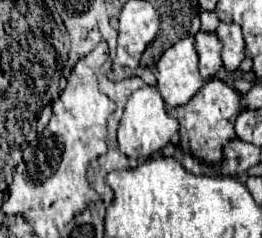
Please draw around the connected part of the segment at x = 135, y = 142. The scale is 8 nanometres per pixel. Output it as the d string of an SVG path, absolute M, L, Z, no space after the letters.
M145 85L143 89L131 93L131 97L127 101L127 107L125 107L119 131L117 131L119 151L123 155L127 155L129 159L145 161L151 155L159 153L163 147L167 147L177 137L177 131L179 131L179 123L177 123L177 119L167 115L165 103L163 103L163 97L159 95L159 91L155 87Z

